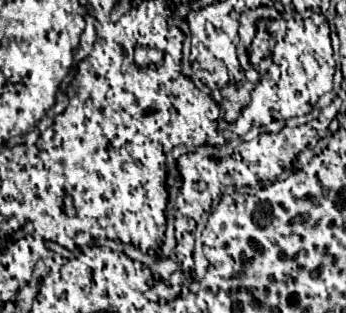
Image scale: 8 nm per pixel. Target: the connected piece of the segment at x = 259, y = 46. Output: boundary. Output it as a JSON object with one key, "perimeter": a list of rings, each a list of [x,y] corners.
{"perimeter":[[[258,21],[258,31],[248,50],[249,63],[253,69],[259,71],[261,61],[271,54],[269,48],[270,33],[266,30],[266,22]]]}

